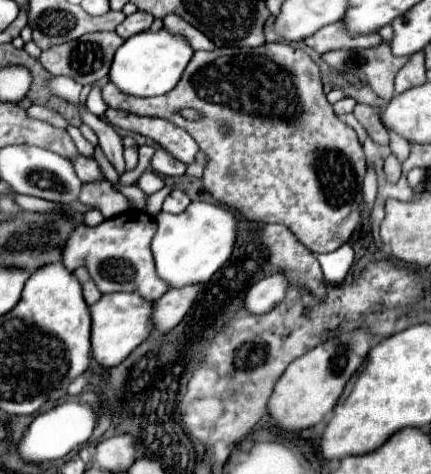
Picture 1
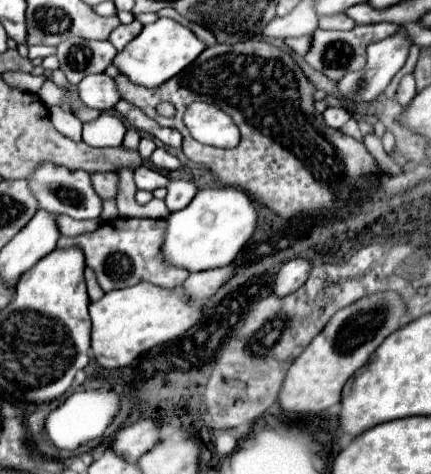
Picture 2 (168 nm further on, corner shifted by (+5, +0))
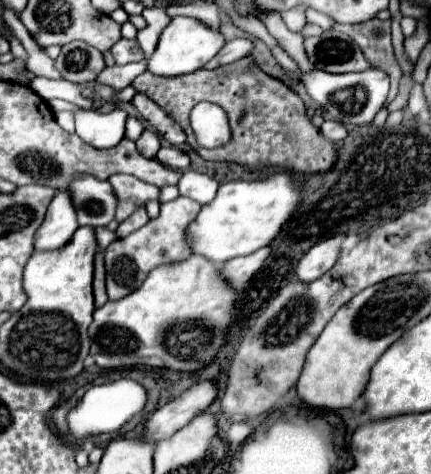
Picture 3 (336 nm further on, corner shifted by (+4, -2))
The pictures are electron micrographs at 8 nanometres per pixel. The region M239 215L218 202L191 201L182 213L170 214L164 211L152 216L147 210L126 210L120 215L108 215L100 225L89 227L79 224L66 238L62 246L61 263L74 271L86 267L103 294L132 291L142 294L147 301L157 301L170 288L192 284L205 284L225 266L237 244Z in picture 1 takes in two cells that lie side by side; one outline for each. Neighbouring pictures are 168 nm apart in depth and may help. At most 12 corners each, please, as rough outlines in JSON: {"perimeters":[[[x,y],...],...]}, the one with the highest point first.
{"perimeters":[[[191,201],[155,216],[171,288],[205,284],[237,244],[239,215]],[[147,210],[79,224],[61,263],[86,267],[103,294],[157,301],[155,267]]]}

